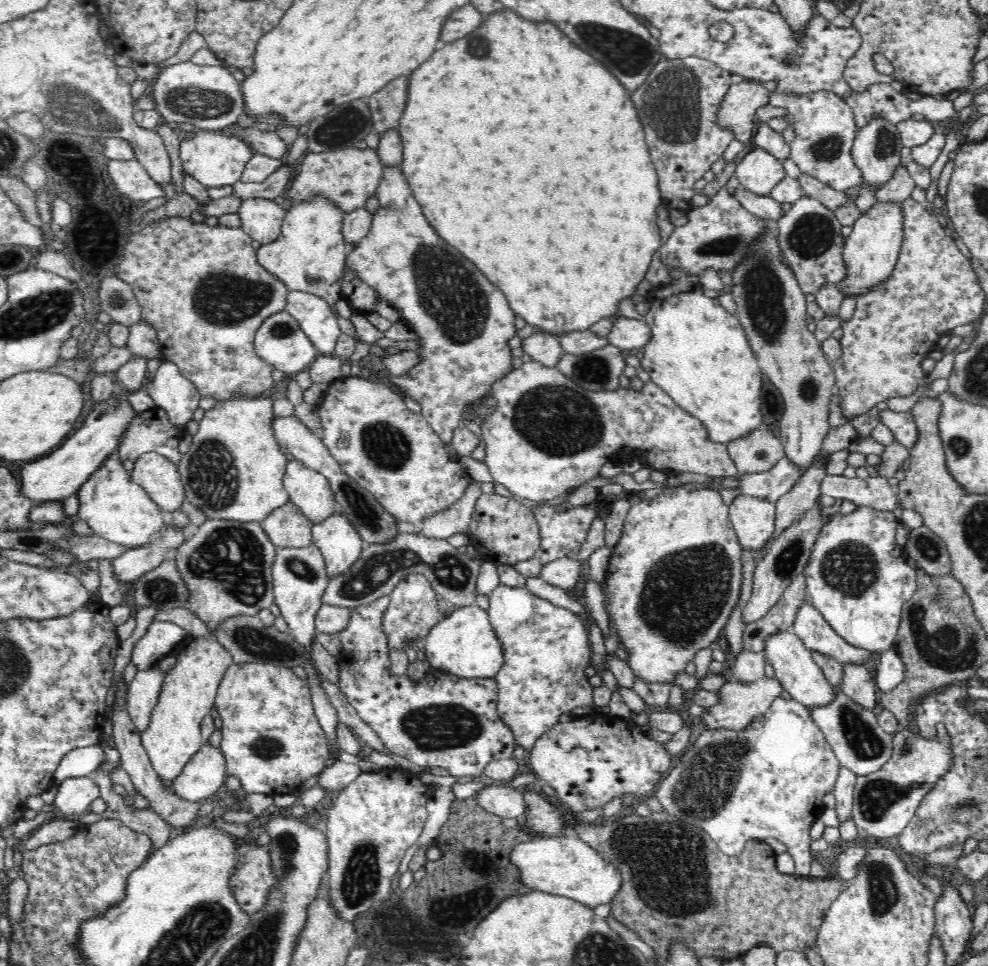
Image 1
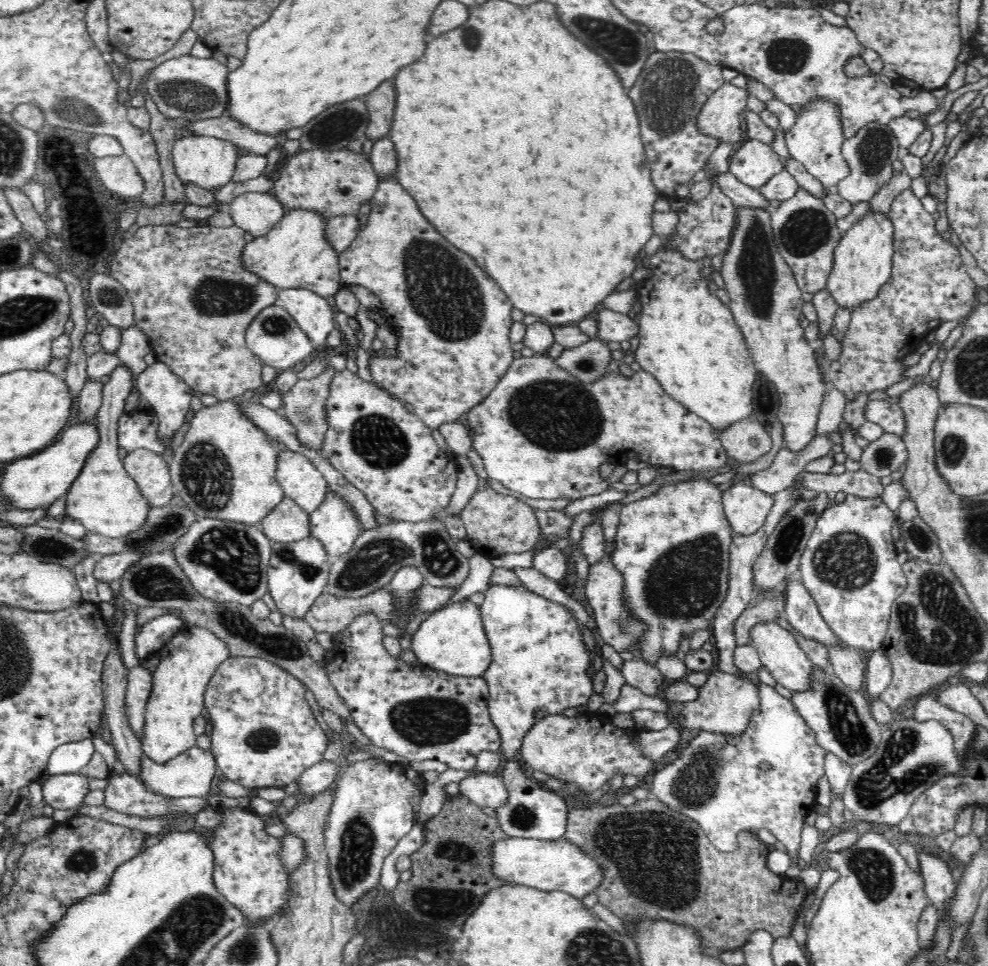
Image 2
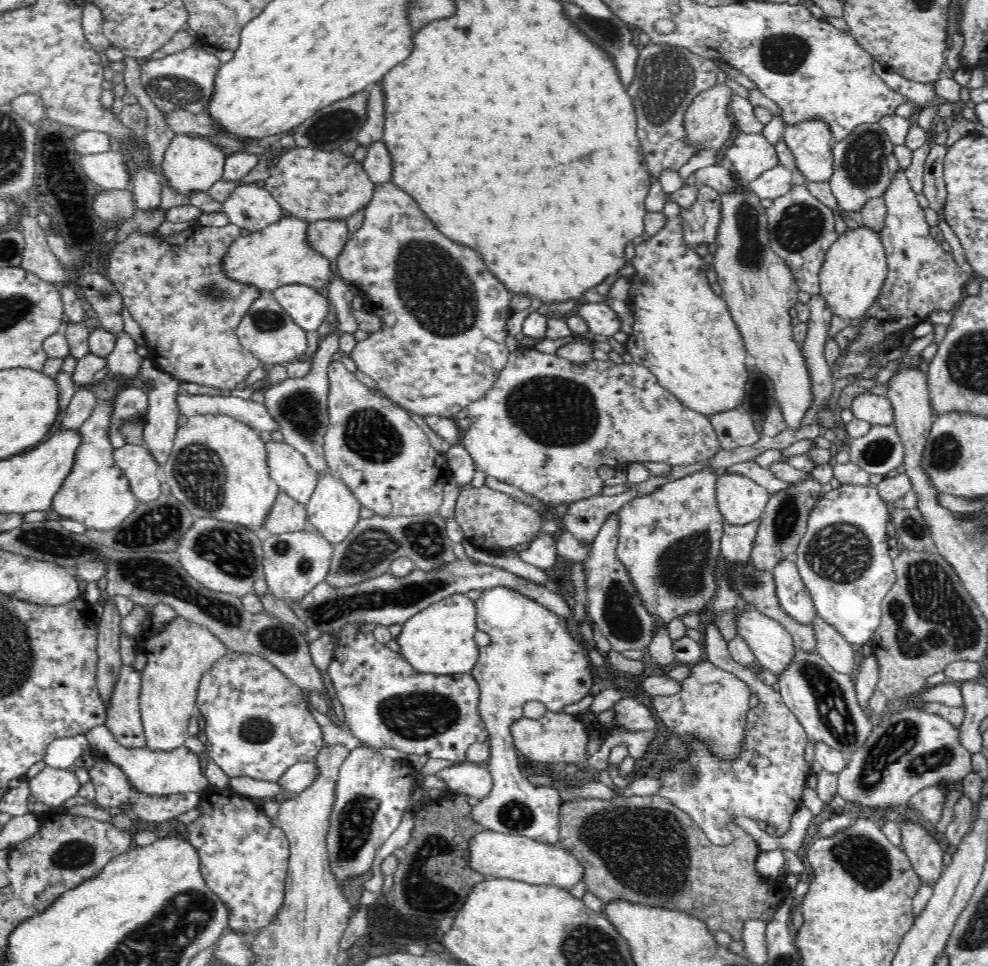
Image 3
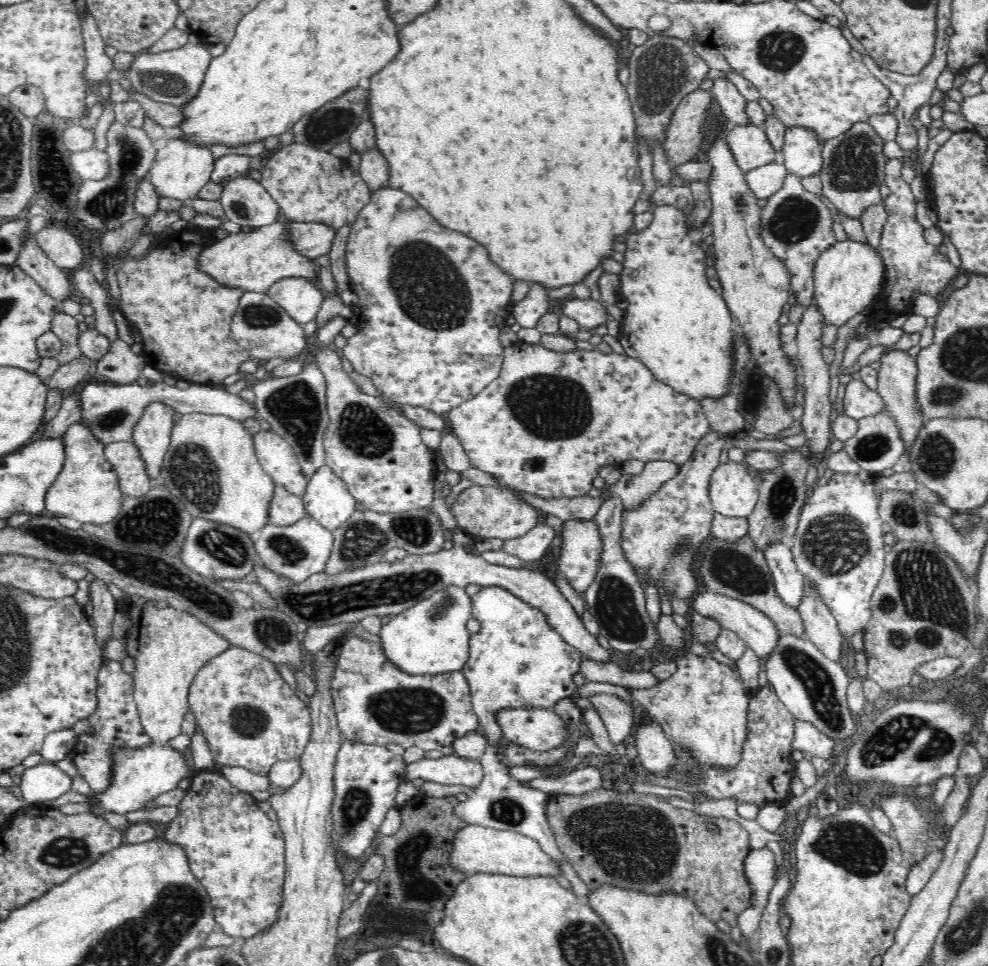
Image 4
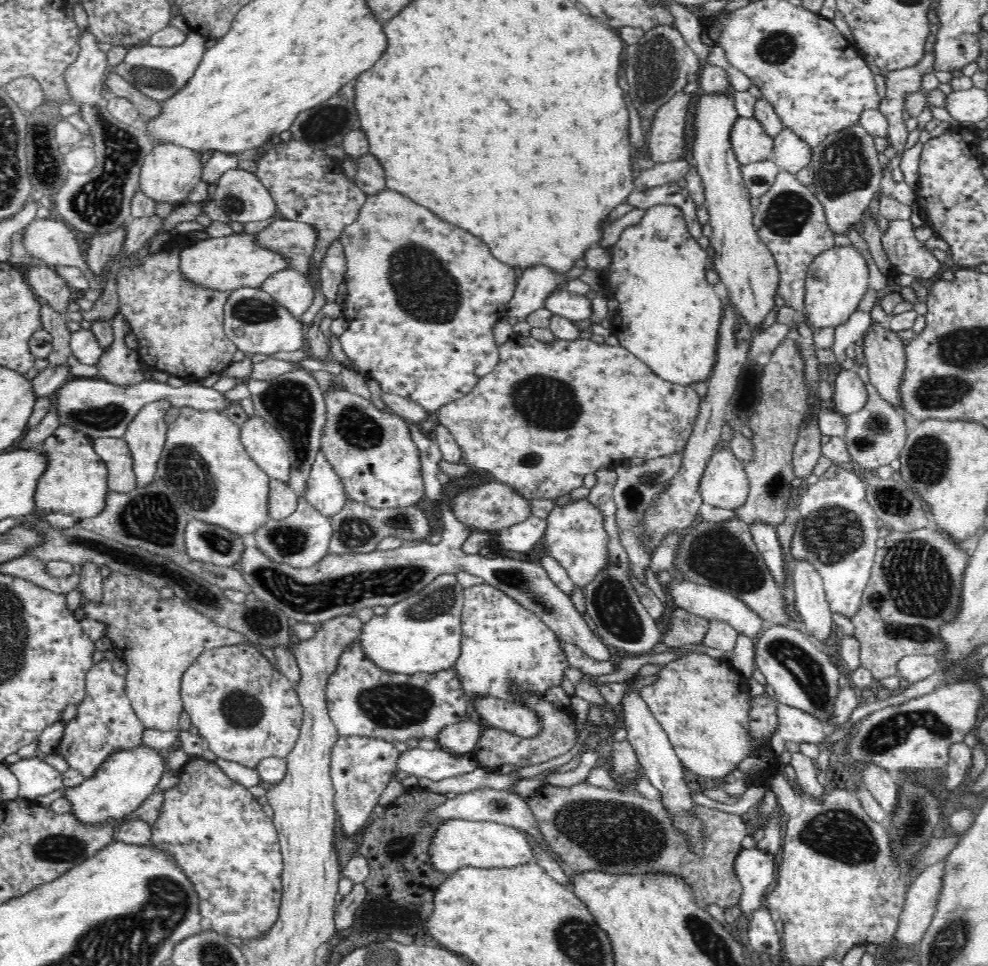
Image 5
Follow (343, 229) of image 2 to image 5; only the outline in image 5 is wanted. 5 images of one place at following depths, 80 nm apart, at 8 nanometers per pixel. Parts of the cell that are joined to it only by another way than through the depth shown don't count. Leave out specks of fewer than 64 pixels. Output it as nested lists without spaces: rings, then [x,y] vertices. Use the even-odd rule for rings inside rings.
[[[274,217],[266,228],[253,233],[253,244],[283,256],[287,266],[303,274],[309,268],[314,243],[315,232],[311,226],[280,217]]]

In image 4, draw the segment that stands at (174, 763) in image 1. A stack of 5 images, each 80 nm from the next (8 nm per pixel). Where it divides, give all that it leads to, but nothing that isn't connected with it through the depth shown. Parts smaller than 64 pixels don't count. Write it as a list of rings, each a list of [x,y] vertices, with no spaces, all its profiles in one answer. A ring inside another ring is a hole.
[[[122,589],[122,598],[115,600],[118,614],[124,614],[130,622],[126,635],[123,638],[128,657],[134,660],[134,670],[132,670],[132,696],[136,703],[137,713],[146,733],[150,735],[152,742],[166,745],[168,740],[176,738],[181,733],[181,724],[184,715],[188,712],[188,685],[196,671],[208,662],[212,656],[226,650],[231,646],[231,639],[224,637],[208,626],[195,614],[184,612],[182,609],[168,605],[168,608],[156,606],[154,599],[147,599],[138,593]]]

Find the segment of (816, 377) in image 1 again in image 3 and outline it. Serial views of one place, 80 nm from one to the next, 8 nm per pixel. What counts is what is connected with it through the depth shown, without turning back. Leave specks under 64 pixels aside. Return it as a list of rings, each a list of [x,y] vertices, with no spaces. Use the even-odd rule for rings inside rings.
[[[744,190],[744,193],[724,193],[720,195],[720,209],[721,222],[717,230],[718,249],[715,257],[709,259],[712,259],[717,282],[723,290],[722,297],[741,332],[747,354],[753,358],[756,368],[774,383],[776,401],[786,421],[786,429],[797,431],[802,424],[807,424],[813,419],[814,411],[812,376],[808,371],[803,346],[796,342],[792,333],[794,325],[790,308],[800,302],[796,296],[799,289],[786,261],[780,258],[769,244],[768,221],[760,198],[752,190]]]

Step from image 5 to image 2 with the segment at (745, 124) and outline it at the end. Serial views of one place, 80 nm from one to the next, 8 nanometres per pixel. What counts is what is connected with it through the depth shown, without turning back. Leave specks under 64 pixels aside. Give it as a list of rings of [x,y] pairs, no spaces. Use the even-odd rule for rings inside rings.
[[[745,139],[729,160],[730,173],[740,182],[758,189],[785,169],[772,146],[759,139]]]

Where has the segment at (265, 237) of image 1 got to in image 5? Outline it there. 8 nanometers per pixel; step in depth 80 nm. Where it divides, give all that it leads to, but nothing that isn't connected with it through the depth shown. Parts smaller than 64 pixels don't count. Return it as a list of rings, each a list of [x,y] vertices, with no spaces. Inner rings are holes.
[[[239,167],[222,172],[209,200],[227,214],[228,220],[242,224],[277,216],[275,202],[258,176]]]

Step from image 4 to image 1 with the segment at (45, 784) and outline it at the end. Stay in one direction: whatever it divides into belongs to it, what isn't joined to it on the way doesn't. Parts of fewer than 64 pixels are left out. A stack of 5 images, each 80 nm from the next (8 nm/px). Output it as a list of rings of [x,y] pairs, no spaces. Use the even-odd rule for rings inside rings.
[[[93,777],[66,779],[57,787],[58,792],[53,802],[64,817],[72,819],[90,812],[90,805],[101,797],[100,787]]]

